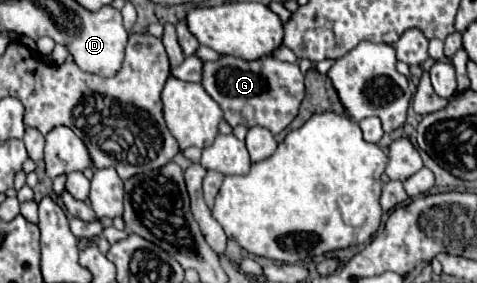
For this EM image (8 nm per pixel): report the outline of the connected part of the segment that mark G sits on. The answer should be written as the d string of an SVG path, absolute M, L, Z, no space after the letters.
M222 55L218 61L204 61L202 87L222 107L224 119L236 127L266 127L274 135L284 131L294 117L304 95L304 75L296 63L284 63L274 57L262 57L258 61L244 61L238 57Z

